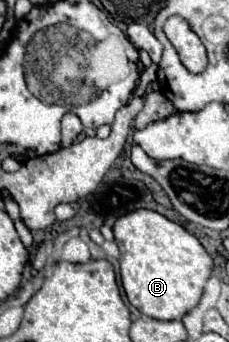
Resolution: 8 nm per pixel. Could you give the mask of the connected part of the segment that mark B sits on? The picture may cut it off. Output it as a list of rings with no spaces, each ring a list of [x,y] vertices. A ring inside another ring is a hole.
[[[136,209],[114,223],[114,239],[120,247],[120,277],[128,301],[144,315],[160,321],[182,319],[202,297],[212,273],[212,257],[200,241],[182,225],[150,209]]]

